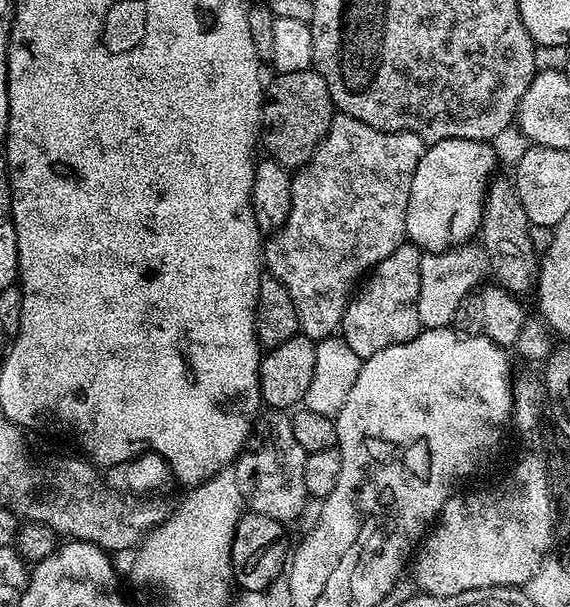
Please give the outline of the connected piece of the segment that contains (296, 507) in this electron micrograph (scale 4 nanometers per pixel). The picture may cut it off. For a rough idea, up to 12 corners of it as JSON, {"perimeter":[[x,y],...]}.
{"perimeter":[[283,409],[235,460],[244,504],[290,524],[309,504],[307,452]]}

